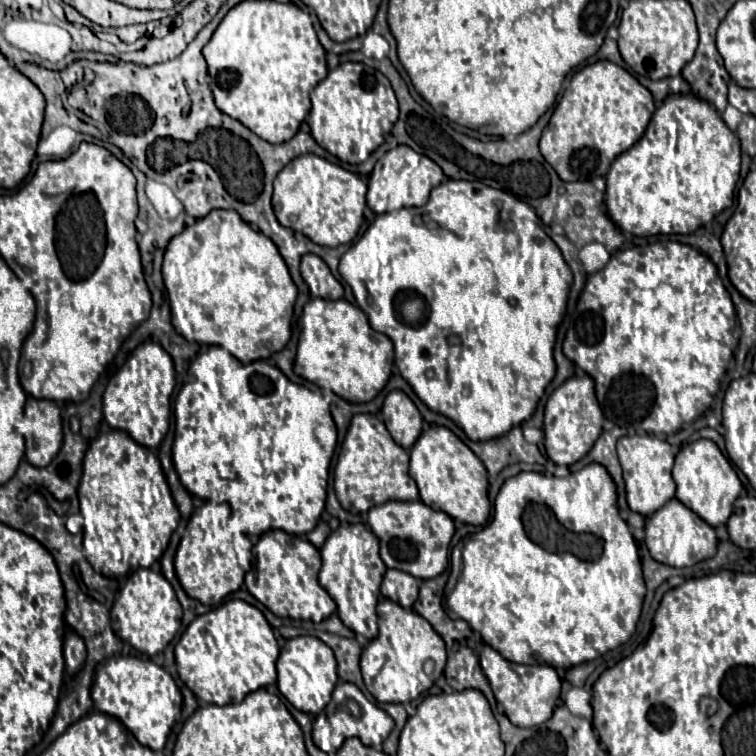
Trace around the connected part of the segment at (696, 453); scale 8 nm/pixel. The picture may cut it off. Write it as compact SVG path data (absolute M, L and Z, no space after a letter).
M697 440L681 448L675 456L673 466L673 480L677 484L677 500L691 508L699 518L703 518L711 526L725 524L731 516L731 508L735 498L741 492L741 482L737 472L729 464L729 460L721 454L715 442L711 440Z

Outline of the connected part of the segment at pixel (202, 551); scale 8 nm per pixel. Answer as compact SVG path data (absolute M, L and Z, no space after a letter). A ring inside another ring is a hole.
M192 494L192 499L193 516L185 528L185 536L181 538L182 530L176 528L161 558L165 552L171 550L173 563L175 557L174 572L177 572L177 578L187 596L199 600L205 606L217 606L231 592L237 592L244 584L244 576L251 570L253 560L252 543L250 535L239 532L237 526L233 524L233 502L229 502L225 496L213 494L209 500L203 500ZM221 503L227 503L231 510L227 504Z

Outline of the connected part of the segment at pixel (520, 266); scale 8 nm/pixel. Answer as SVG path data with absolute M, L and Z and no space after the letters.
M451 178L443 180L437 188L433 188L433 196L425 206L401 208L397 212L379 214L375 222L365 230L365 234L341 256L339 274L351 286L357 306L365 312L371 328L391 338L395 346L395 366L399 374L407 380L407 384L413 388L413 392L419 396L419 400L429 410L453 420L469 436L469 440L487 442L505 436L513 426L519 426L533 416L537 402L545 392L545 386L555 376L553 346L557 338L557 328L565 316L567 296L573 276L561 256L561 250L543 232L541 222L529 204L513 198L503 190L493 190L481 182L451 180Z

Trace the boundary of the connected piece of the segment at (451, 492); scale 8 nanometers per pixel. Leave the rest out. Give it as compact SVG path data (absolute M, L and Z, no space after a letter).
M431 426L411 448L409 476L419 488L421 502L433 510L449 514L463 524L483 526L489 518L491 504L487 498L487 470L483 462L447 428Z

